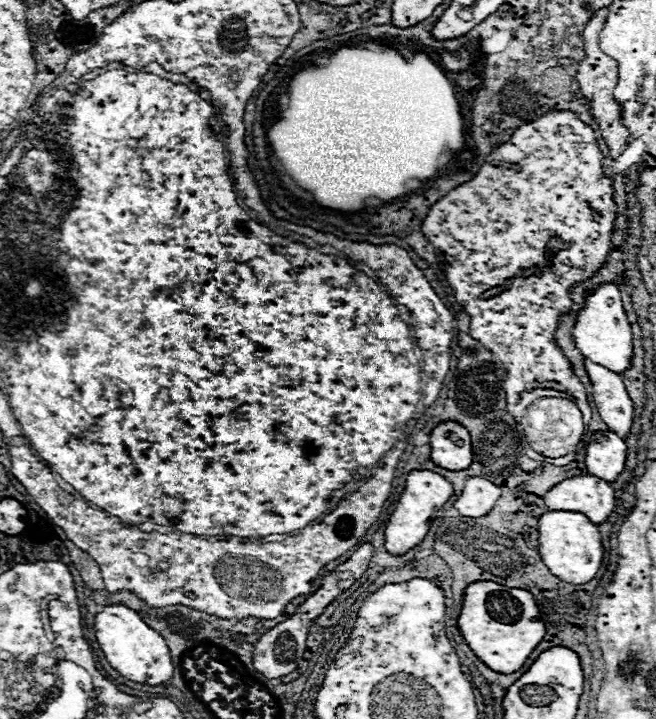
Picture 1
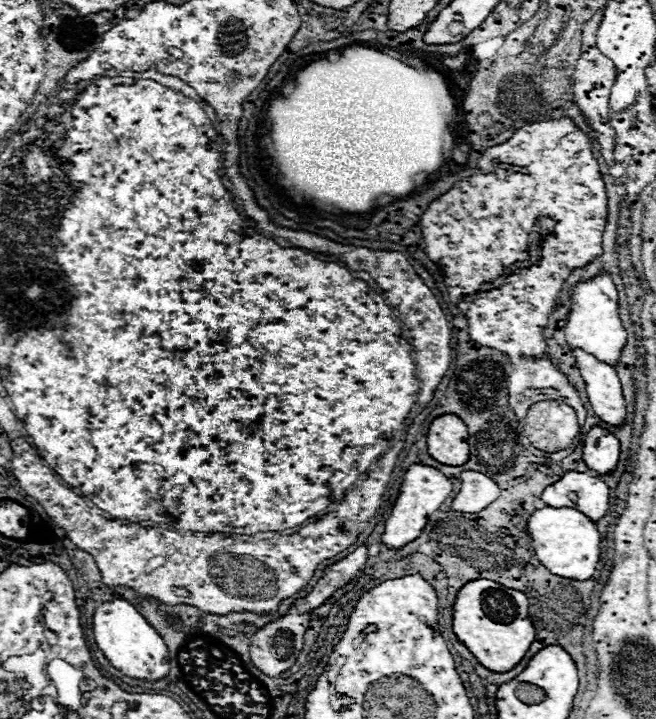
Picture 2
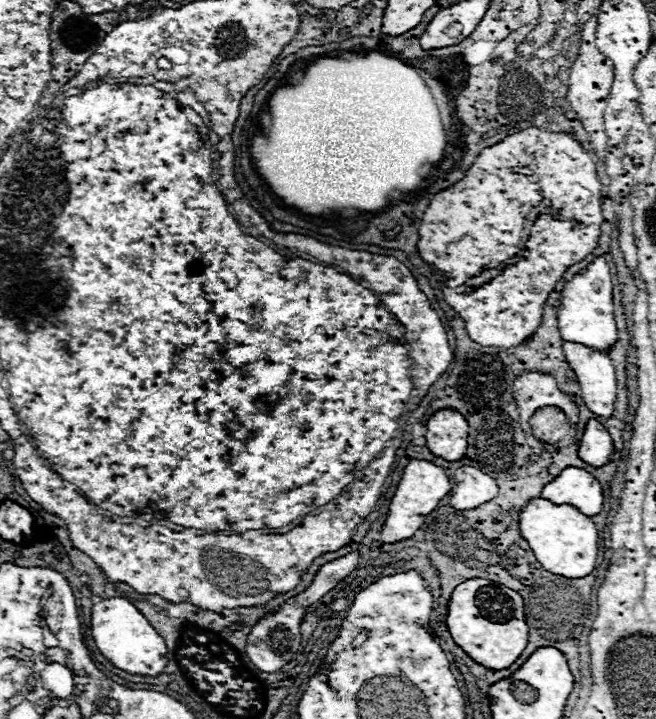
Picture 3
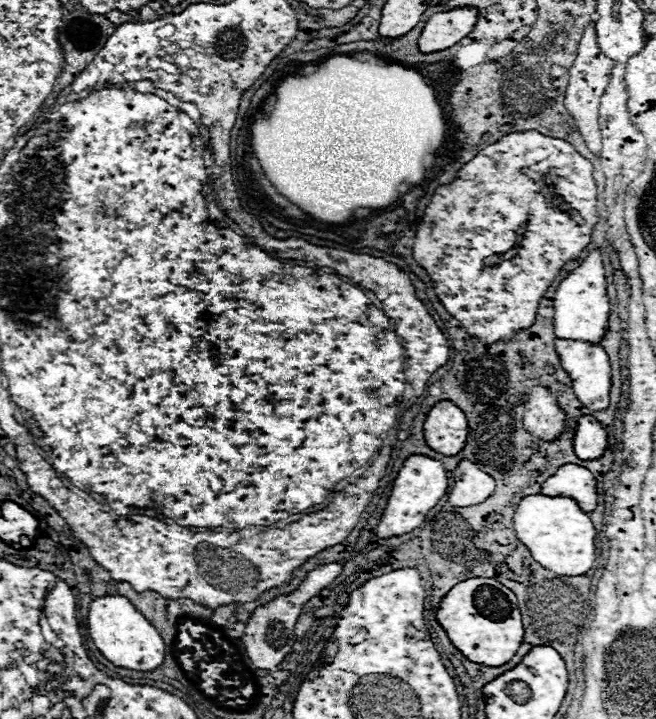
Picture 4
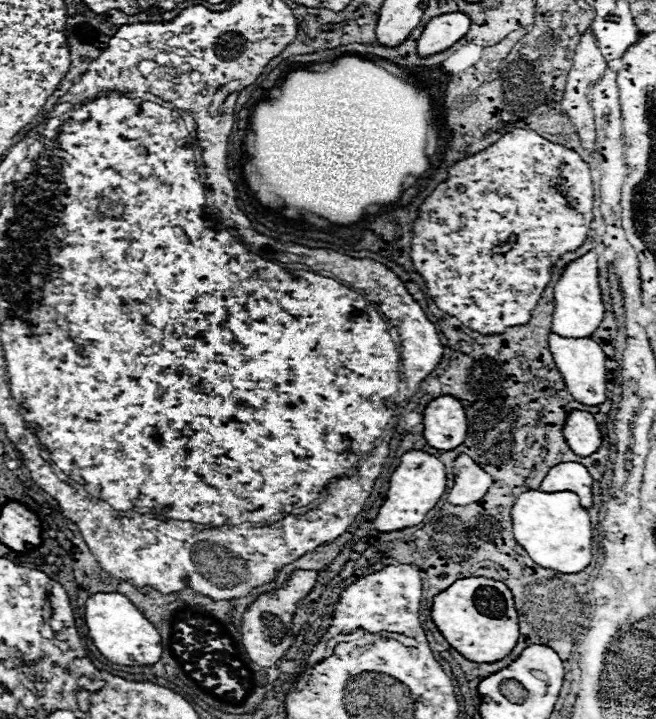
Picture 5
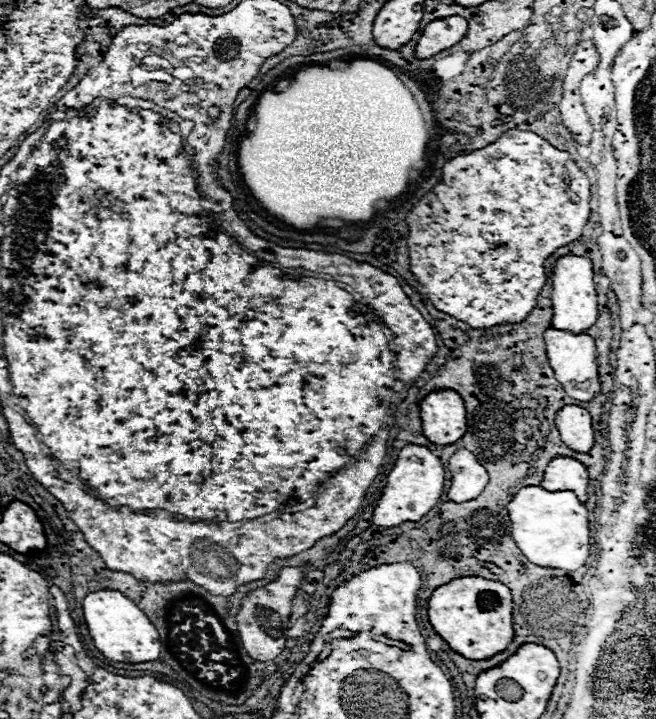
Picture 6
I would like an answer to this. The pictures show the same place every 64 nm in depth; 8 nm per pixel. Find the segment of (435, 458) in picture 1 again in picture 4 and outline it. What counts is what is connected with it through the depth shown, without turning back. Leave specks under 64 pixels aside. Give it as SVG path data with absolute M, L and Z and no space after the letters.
M436 402L424 418L426 444L436 452L446 456L460 452L466 444L466 436L466 414L454 402Z

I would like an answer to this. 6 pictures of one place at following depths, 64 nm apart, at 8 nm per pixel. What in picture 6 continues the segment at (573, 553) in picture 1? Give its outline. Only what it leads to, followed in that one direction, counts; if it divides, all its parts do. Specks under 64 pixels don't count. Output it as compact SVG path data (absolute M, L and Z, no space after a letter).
M524 486L514 494L506 510L516 546L536 566L578 570L586 564L590 546L588 510L572 492L548 492L542 486Z

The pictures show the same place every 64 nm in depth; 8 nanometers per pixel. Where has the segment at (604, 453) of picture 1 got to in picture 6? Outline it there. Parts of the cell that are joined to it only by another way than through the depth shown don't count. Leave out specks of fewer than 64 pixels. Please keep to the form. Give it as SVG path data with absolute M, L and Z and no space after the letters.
M562 406L556 414L556 428L560 430L560 438L576 452L588 452L594 444L592 418L580 406Z

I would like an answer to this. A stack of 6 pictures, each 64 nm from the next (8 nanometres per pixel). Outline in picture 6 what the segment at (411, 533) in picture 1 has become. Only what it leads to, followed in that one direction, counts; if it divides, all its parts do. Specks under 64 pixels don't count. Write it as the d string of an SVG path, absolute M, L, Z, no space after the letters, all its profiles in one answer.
M408 444L398 452L398 460L388 474L388 484L382 492L374 508L374 524L376 526L396 526L400 522L416 522L420 520L442 496L444 488L444 464L442 460L428 450L426 446Z

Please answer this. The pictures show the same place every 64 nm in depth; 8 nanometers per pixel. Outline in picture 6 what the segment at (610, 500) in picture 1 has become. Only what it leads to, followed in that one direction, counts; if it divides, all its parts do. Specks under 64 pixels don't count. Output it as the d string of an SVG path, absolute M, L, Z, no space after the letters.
M556 456L552 458L550 466L544 472L542 484L546 490L572 490L580 502L588 500L586 486L588 486L588 470L582 462L570 456Z

